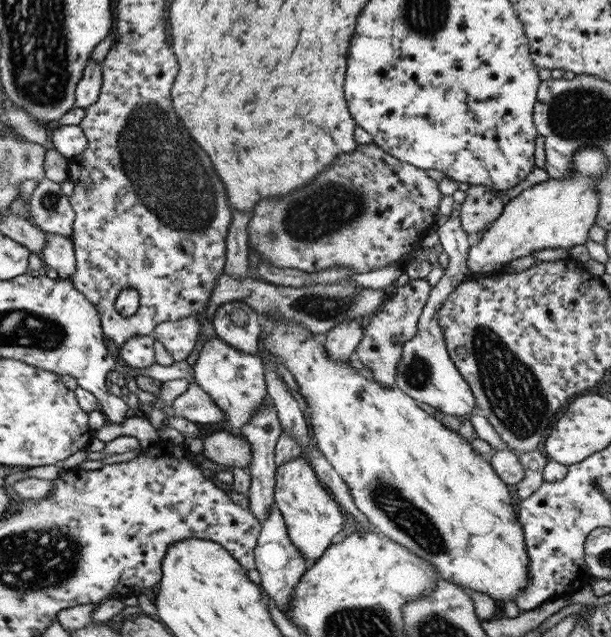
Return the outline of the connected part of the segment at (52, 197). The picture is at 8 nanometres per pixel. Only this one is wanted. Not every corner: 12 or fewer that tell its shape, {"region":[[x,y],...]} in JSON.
{"region":[[43,178],[28,200],[30,223],[72,237],[74,212],[60,184]]}

